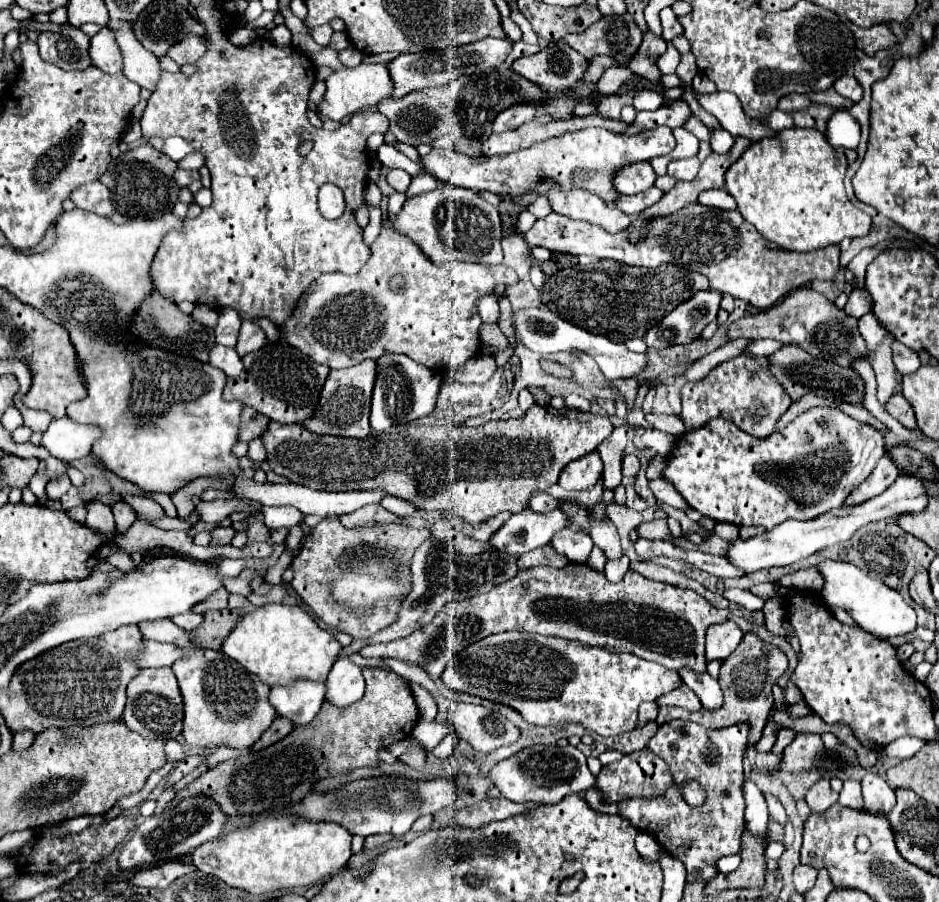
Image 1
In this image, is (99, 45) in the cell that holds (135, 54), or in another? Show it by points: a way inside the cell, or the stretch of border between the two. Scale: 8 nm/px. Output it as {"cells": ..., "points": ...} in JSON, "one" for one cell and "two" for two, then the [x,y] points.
{"cells":"two","points":[[114,31],[117,43],[119,44],[123,56],[123,73]]}

